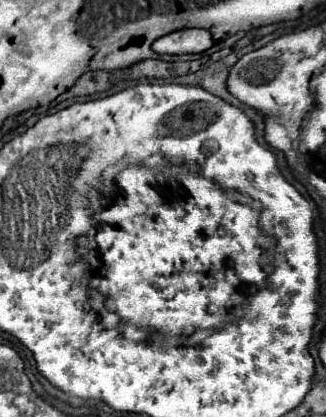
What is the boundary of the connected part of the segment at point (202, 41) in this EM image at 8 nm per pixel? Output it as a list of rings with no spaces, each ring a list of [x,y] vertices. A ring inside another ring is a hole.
[[[191,28],[191,30],[177,30],[159,38],[153,44],[153,50],[157,54],[199,54],[209,50],[213,44],[215,42],[211,38],[211,32]]]

